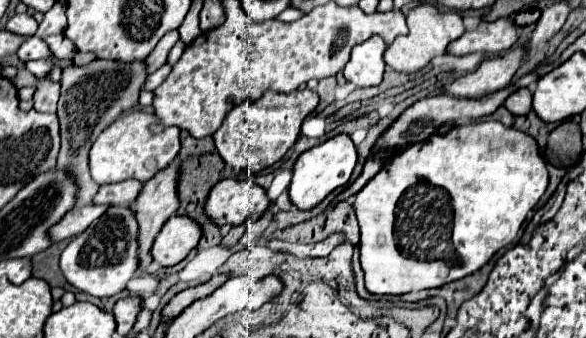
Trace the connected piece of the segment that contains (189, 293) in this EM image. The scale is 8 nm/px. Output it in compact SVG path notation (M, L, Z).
M216 274L212 276L208 282L196 286L196 288L186 288L182 290L180 294L176 294L164 308L162 308L162 320L160 322L166 322L166 320L174 320L174 316L182 314L182 310L186 310L192 302L200 300L200 298L206 298L210 292L214 292L222 282L226 282L226 276L222 274Z

